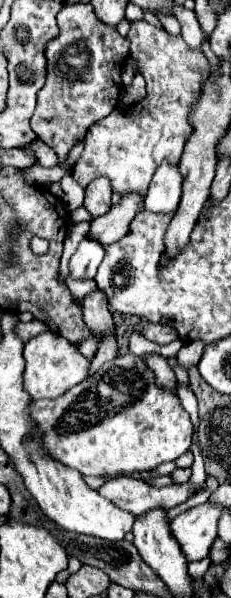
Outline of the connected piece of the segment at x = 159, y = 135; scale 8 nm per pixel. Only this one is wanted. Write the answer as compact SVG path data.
M145 20L131 22L127 38L131 42L131 56L135 56L147 82L147 96L131 108L113 110L89 128L73 178L85 188L91 180L103 174L111 180L113 192L145 194L163 160L179 164L185 138L191 134L189 110L199 98L203 80L209 74L209 60L203 52L187 48L181 36L171 36L161 26L147 24Z

